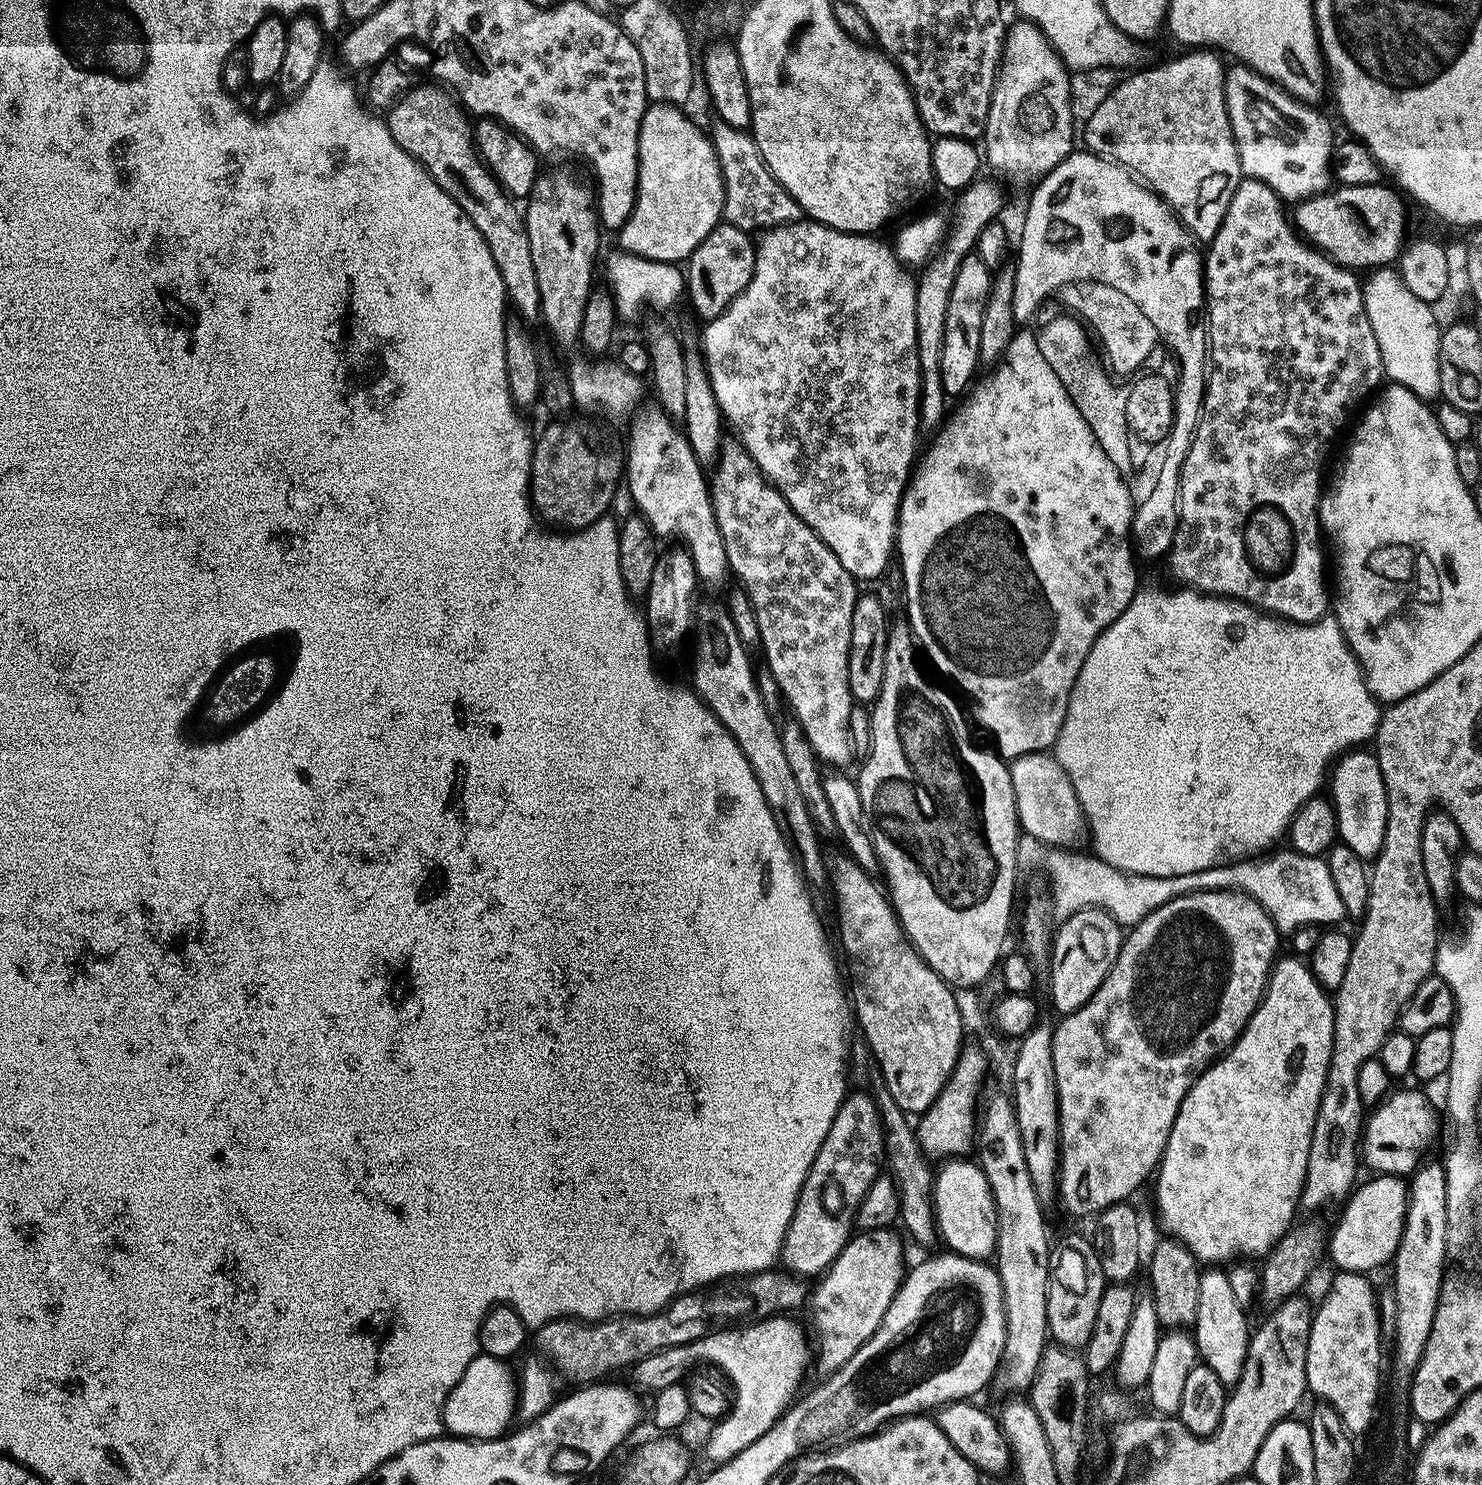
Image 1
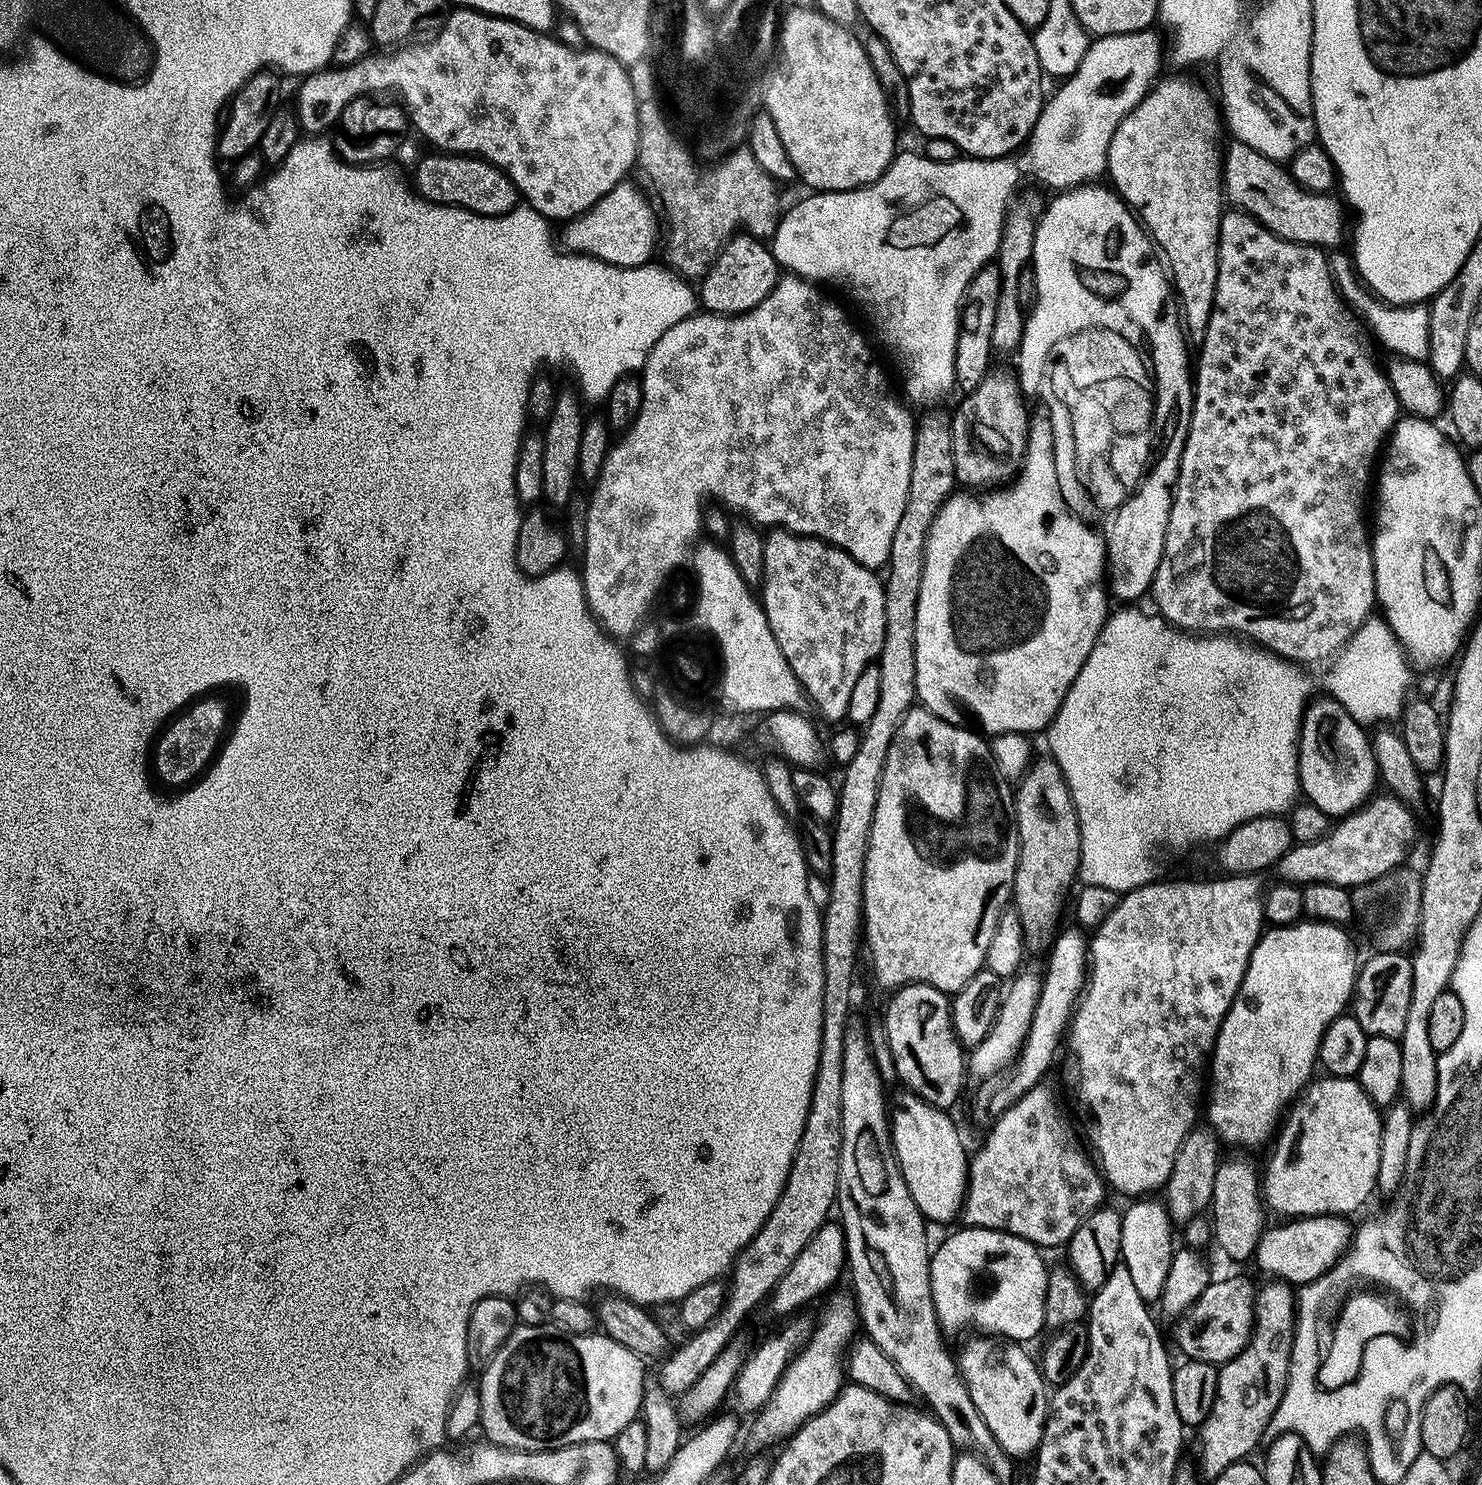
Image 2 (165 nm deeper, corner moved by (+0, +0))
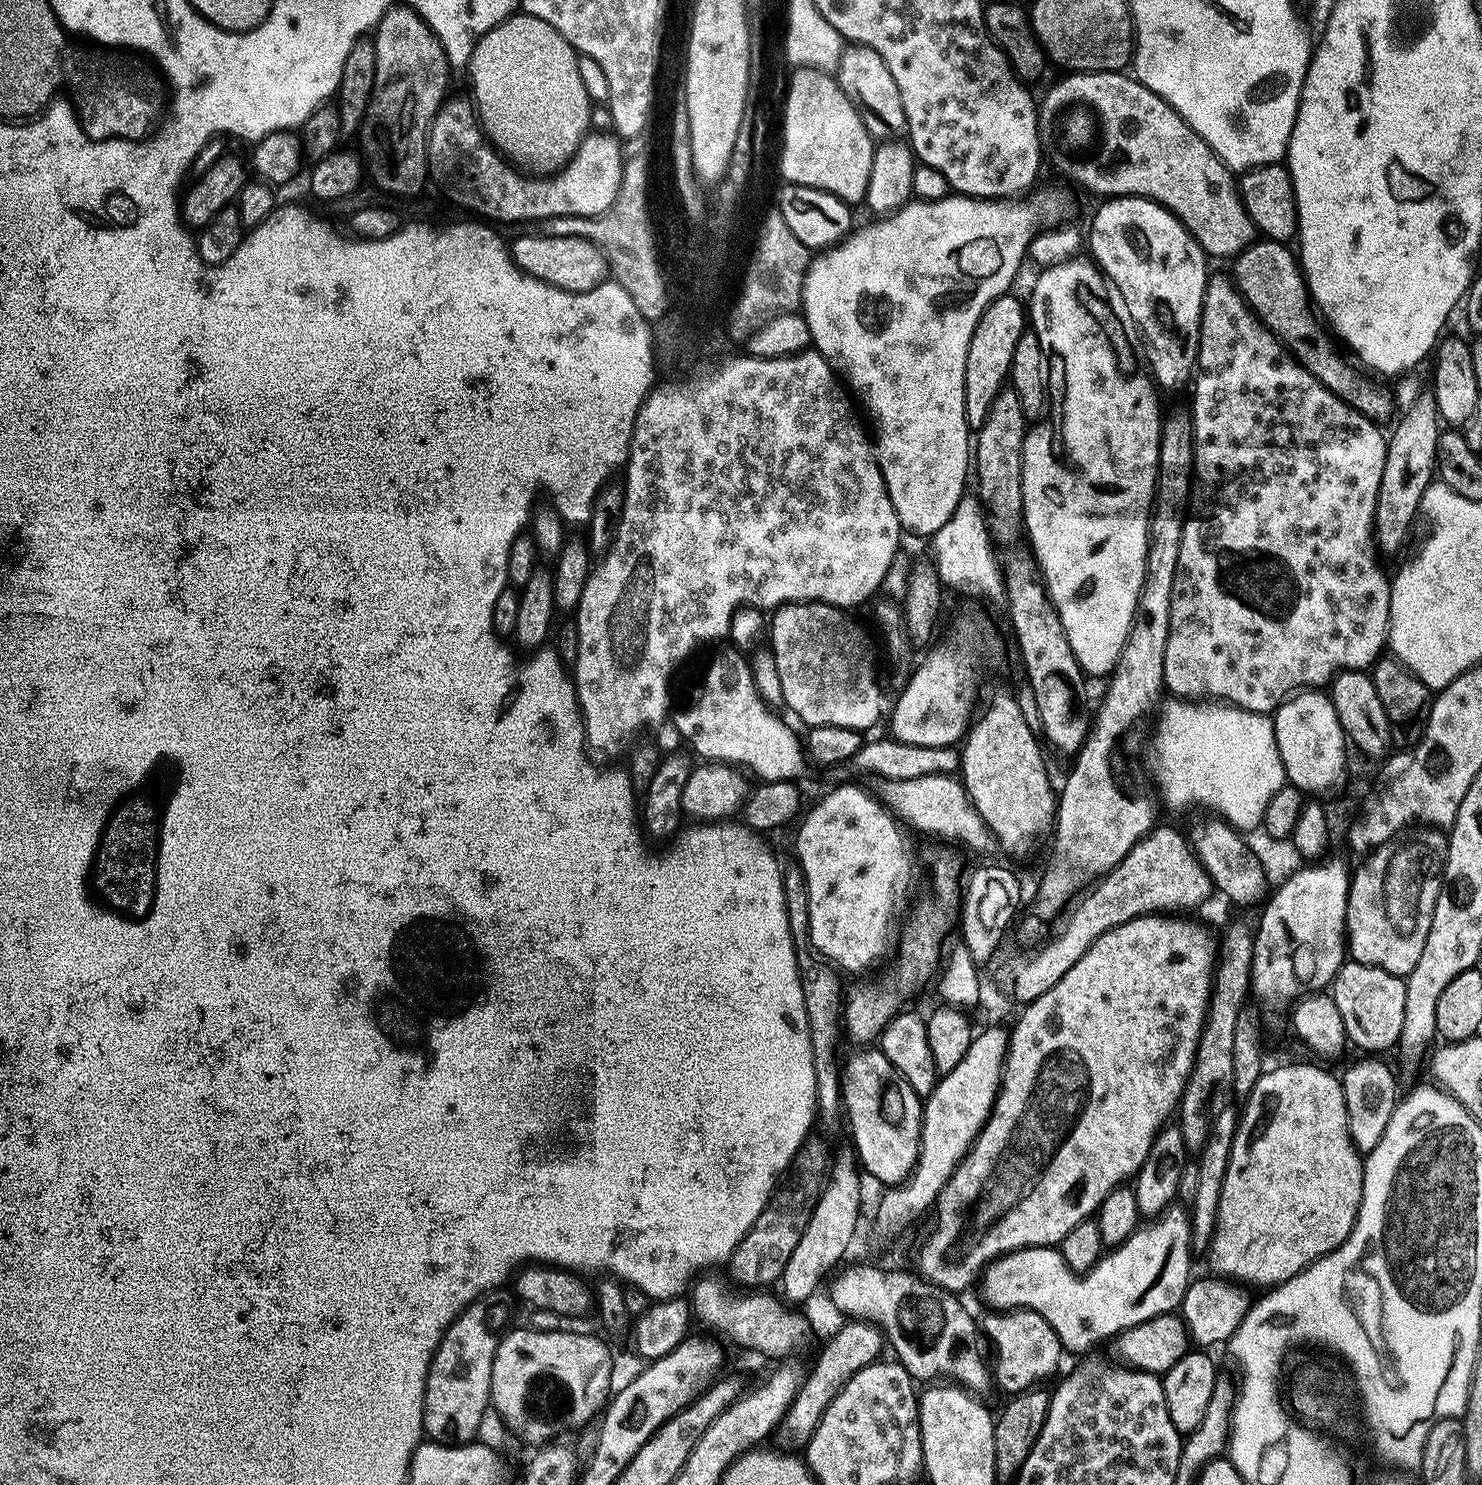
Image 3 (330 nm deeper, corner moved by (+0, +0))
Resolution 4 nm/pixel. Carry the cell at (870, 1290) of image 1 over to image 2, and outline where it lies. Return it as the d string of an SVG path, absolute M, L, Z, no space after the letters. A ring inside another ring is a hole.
M835 1292L823 1301L824 1313L821 1314L816 1328L814 1324L802 1347L785 1367L776 1388L763 1407L755 1413L756 1421L752 1424L754 1443L787 1441L807 1420L828 1407L841 1388L845 1387L846 1368L842 1361L845 1359L846 1349L857 1335L856 1330L858 1332L857 1301L844 1292Z

